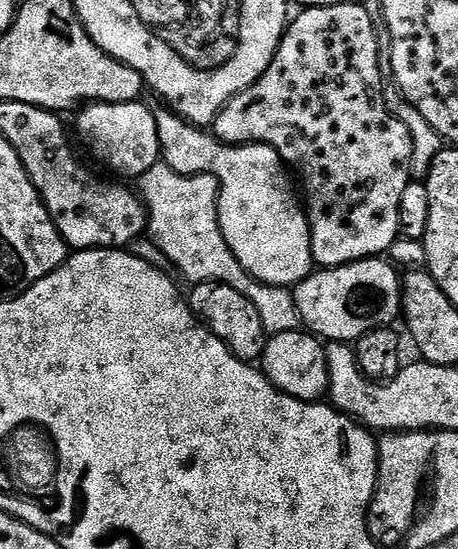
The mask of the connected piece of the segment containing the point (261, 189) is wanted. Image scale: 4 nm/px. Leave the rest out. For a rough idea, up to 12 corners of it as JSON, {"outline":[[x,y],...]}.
{"outline":[[154,110],[162,164],[219,180],[221,235],[266,285],[313,272],[311,225],[268,145]]}

